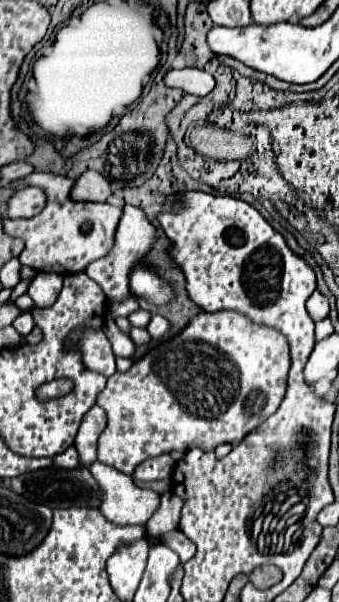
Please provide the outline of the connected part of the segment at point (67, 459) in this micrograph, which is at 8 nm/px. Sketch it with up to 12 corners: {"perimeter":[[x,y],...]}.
{"perimeter":[[74,445],[60,455],[54,455],[52,461],[58,468],[75,469],[78,453]]}

